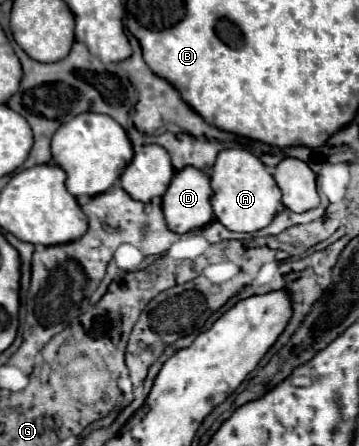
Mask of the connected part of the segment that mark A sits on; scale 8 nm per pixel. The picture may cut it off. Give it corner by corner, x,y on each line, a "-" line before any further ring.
231,148
217,156
211,172
211,204
215,218
233,232
255,232
265,228
281,208
281,192
267,166
247,150

